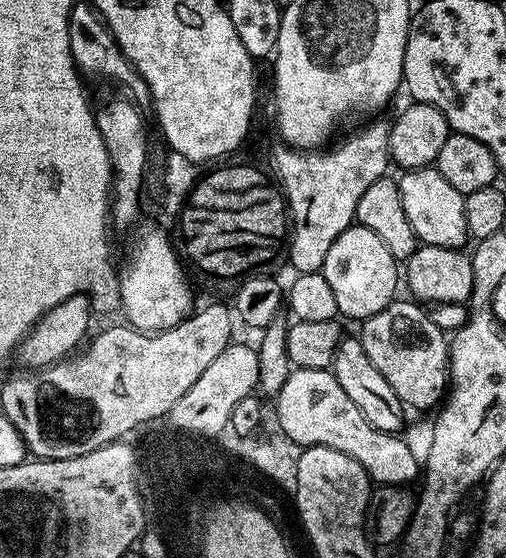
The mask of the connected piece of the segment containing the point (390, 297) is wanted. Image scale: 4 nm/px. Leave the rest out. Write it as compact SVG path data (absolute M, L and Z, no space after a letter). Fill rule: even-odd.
M353 224L330 244L330 252L326 252L323 276L326 284L330 284L334 292L334 300L338 304L343 317L363 320L382 312L397 297L396 266L398 259L390 256L386 244L370 232L370 228Z

